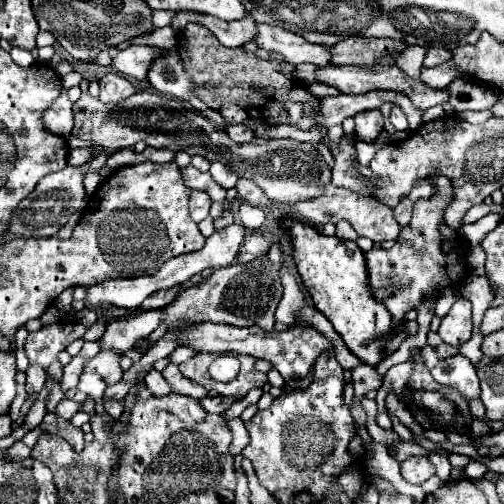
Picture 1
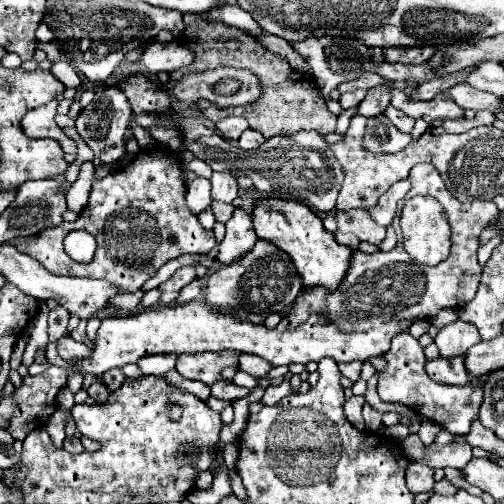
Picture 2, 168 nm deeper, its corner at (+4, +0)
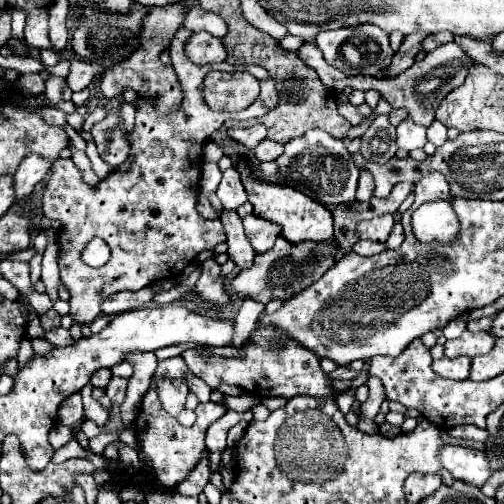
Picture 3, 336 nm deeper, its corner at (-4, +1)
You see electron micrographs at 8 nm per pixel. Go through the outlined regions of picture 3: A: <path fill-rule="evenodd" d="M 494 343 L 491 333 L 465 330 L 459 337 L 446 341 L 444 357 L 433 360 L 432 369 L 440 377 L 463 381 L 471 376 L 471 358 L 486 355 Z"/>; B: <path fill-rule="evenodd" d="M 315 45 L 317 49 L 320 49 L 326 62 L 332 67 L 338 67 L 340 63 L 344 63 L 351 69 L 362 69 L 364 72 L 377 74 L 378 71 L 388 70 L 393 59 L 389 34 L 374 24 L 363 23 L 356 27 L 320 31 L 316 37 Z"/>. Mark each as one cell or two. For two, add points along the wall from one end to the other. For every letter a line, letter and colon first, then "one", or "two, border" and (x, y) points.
A: two, border (444, 356), (455, 357), (464, 355), (471, 357)
B: one

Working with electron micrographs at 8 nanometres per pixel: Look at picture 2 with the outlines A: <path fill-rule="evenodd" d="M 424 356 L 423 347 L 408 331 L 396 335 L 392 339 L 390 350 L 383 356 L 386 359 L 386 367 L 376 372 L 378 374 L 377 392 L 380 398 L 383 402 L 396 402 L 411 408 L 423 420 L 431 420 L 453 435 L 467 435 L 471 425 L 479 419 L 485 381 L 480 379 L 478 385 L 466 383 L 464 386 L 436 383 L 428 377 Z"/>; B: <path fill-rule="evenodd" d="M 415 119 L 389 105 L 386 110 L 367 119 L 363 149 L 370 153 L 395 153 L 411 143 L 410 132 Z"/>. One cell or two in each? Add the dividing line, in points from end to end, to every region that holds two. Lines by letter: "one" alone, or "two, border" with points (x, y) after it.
A: one
B: two, border (382, 113), (402, 132), (409, 134)

